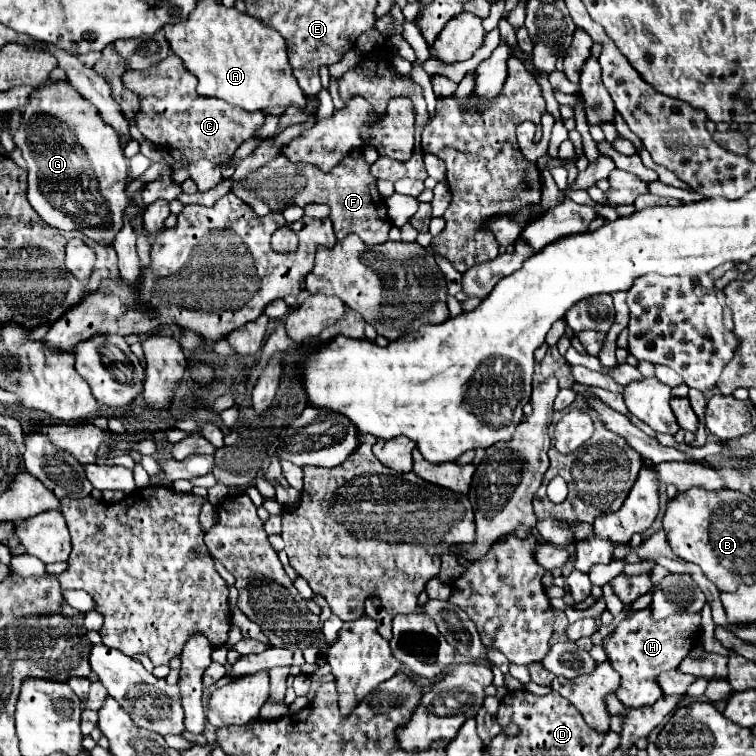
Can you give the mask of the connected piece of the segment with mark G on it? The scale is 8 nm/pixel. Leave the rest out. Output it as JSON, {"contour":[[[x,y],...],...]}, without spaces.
{"contour":[[[49,80],[31,92],[27,106],[23,108],[23,122],[13,140],[27,162],[29,204],[43,218],[43,222],[49,222],[61,230],[91,230],[93,240],[111,246],[117,230],[121,228],[125,206],[135,200],[125,196],[129,162],[119,148],[119,136],[109,124],[101,120],[97,110],[93,110],[93,106],[89,106],[89,102],[85,102],[67,80]]]}

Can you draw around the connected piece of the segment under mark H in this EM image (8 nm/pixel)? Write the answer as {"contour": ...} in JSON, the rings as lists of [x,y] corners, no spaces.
{"contour":[[[637,610],[629,612],[603,640],[603,650],[609,656],[613,668],[621,674],[621,686],[617,688],[617,698],[627,706],[639,708],[645,704],[657,702],[663,692],[657,684],[657,676],[663,670],[679,668],[681,660],[689,654],[689,650],[699,642],[701,634],[701,614],[699,612],[675,612],[665,620],[655,620],[653,610]]]}

